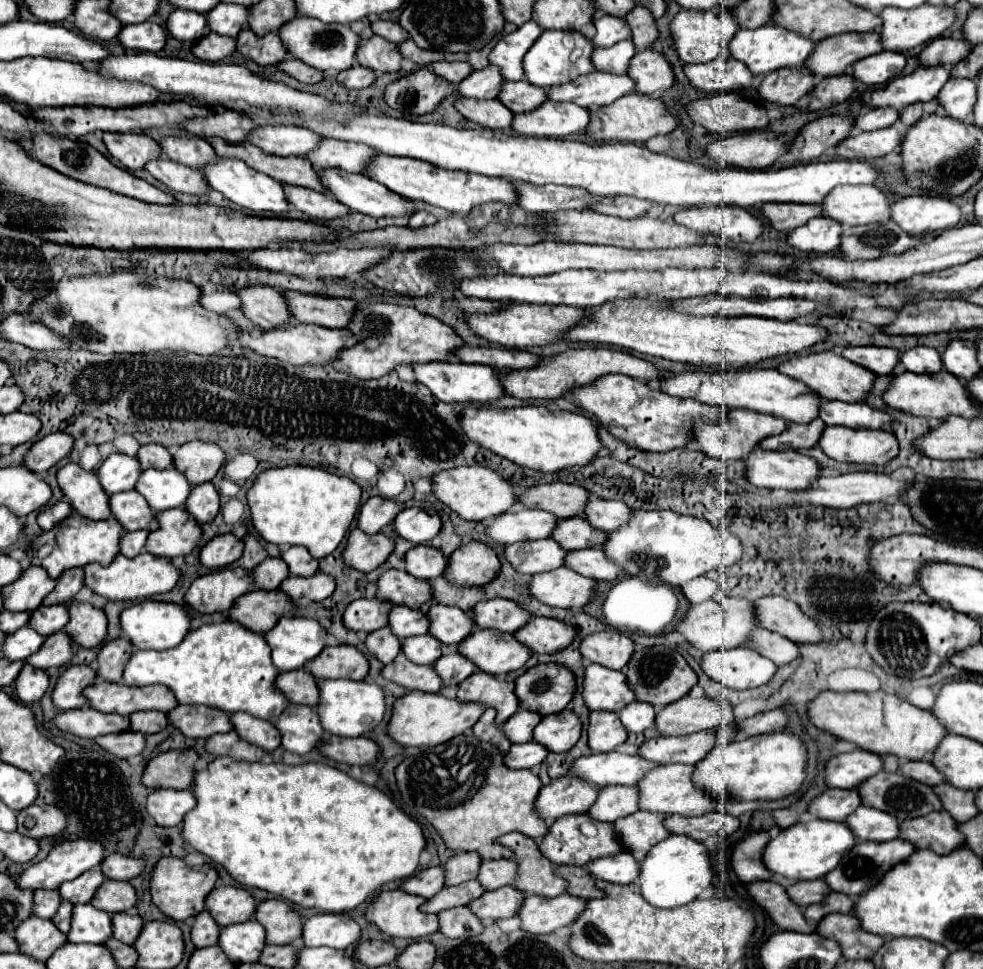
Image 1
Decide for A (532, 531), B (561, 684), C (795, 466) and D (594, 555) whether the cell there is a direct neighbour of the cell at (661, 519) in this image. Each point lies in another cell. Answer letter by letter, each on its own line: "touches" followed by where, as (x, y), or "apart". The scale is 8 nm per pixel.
A: apart
B: apart
C: apart
D: touches (611, 560)

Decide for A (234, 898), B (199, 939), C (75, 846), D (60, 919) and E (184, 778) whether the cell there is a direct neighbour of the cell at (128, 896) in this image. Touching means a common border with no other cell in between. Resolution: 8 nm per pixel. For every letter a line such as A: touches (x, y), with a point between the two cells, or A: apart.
A: apart
B: apart
C: apart
D: apart
E: apart

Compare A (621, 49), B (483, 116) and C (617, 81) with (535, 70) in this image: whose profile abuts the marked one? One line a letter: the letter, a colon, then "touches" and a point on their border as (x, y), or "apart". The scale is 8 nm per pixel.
A: touches (591, 59)
B: apart
C: touches (569, 81)

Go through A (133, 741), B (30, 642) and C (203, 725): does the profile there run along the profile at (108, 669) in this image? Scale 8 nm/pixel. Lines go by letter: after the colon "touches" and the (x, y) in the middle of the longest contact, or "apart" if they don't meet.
A: apart
B: apart
C: apart

